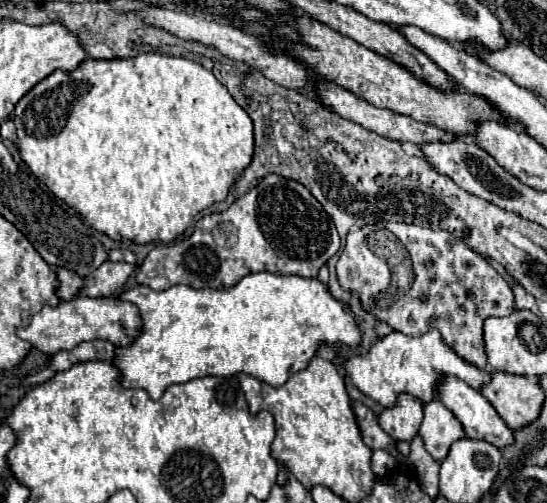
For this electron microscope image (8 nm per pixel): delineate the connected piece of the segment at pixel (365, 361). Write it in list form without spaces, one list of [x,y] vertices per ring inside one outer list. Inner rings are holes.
[[[431,330],[419,338],[405,336],[401,332],[393,332],[381,338],[367,356],[355,356],[345,362],[345,370],[351,376],[351,382],[375,402],[385,408],[393,408],[399,400],[399,394],[411,394],[423,406],[437,398],[437,386],[441,384],[443,376],[455,376],[465,380],[471,388],[481,390],[485,384],[491,382],[491,372],[481,370],[475,364],[467,362],[459,354],[455,354],[445,340],[441,338],[439,330]]]

